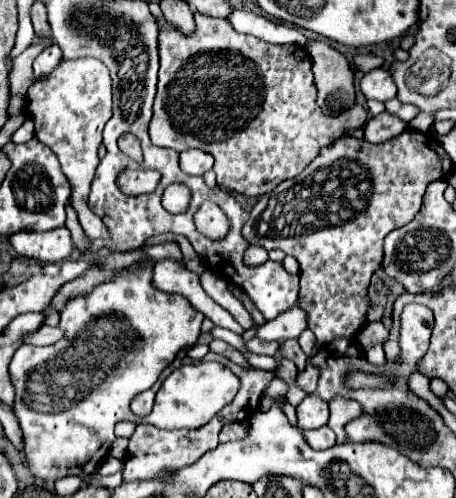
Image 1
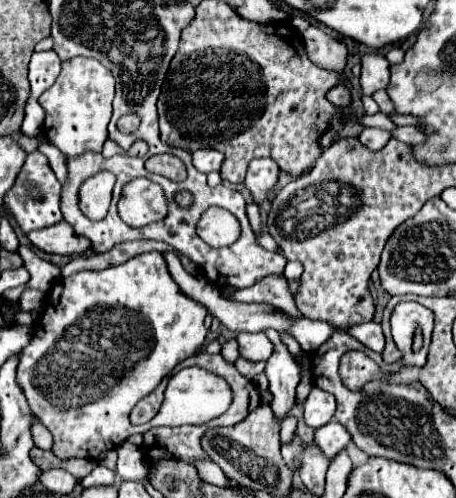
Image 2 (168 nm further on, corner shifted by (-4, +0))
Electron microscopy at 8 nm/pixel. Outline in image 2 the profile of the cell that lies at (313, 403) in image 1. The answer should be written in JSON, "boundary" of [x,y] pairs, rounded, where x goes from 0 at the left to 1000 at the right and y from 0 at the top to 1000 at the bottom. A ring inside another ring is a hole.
{"boundary":[[[695,777],[682,781],[664,813],[669,813],[669,849],[682,861],[700,861],[717,853],[735,833],[735,797]]]}

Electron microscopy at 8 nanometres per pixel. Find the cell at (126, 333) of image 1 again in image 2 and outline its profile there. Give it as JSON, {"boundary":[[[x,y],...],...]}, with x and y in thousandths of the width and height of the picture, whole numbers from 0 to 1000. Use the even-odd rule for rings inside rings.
{"boundary":[[[309,508],[265,532],[235,536],[226,544],[178,544],[178,548],[160,548],[151,556],[134,556],[99,596],[99,620],[94,620],[86,645],[77,645],[77,653],[72,653],[72,677],[68,677],[64,693],[46,705],[46,737],[37,737],[37,761],[46,761],[46,781],[55,785],[55,797],[64,801],[68,825],[116,873],[116,910],[134,922],[156,922],[156,918],[213,922],[213,914],[221,906],[252,902],[270,886],[279,886],[279,878],[287,878],[296,869],[314,869],[322,857],[287,853],[287,845],[283,845],[287,821],[296,817],[296,809],[305,801],[314,801],[322,789],[331,789],[353,769],[353,761],[375,749],[375,741],[388,729],[397,729],[410,717],[423,717],[436,701],[450,697],[450,673],[454,673],[454,661],[445,653],[450,633],[454,633],[450,612],[441,612],[436,604],[397,588],[397,580],[373,554],[366,528],[353,508]]]}

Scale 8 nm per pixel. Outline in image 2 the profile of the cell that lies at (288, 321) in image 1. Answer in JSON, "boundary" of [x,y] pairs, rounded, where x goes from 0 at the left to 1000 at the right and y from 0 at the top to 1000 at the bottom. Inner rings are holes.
{"boundary":[[[524,669],[520,689],[524,689],[524,713],[555,729],[586,725],[599,705],[599,689],[590,689],[581,669]]]}

